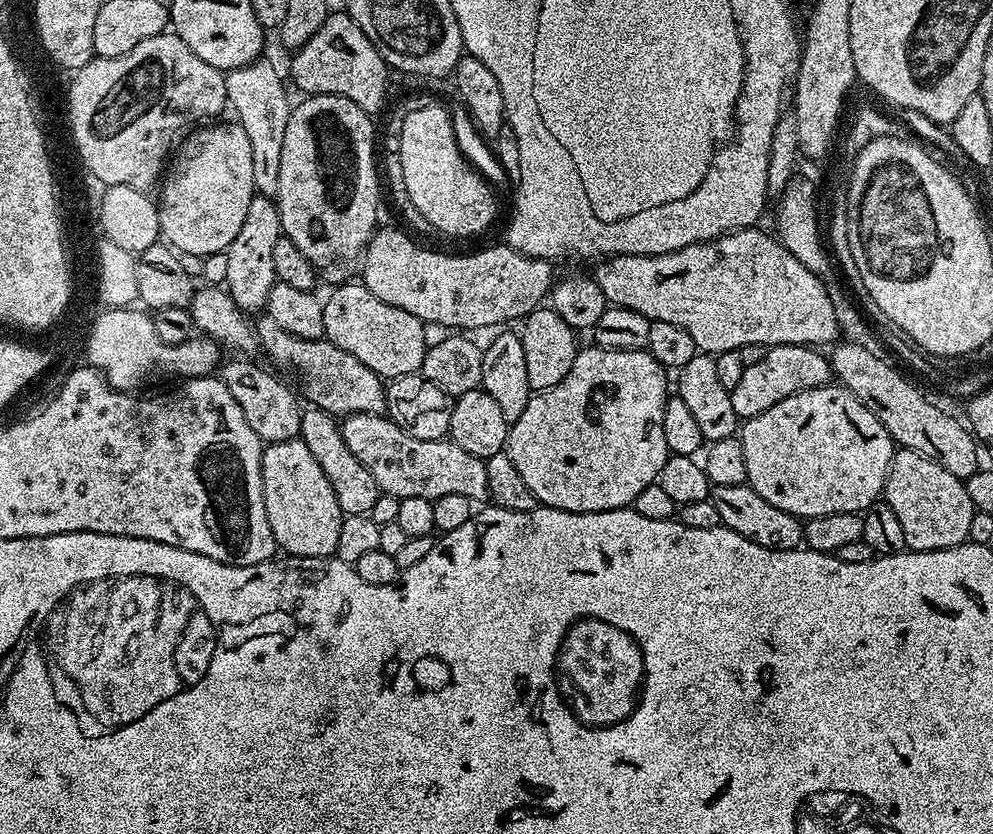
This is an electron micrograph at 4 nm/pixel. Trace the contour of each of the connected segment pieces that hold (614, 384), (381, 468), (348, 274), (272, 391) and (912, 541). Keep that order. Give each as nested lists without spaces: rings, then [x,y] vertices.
[[[599,346],[591,347],[581,347],[577,351],[574,366],[570,366],[570,374],[566,374],[566,378],[562,378],[562,382],[558,382],[558,386],[533,394],[528,399],[526,410],[522,410],[522,418],[515,420],[508,430],[507,454],[514,462],[514,466],[518,466],[518,474],[522,474],[526,486],[530,486],[530,490],[534,490],[537,501],[546,508],[561,508],[567,512],[605,512],[635,505],[638,494],[642,494],[642,490],[646,490],[646,486],[659,481],[662,466],[670,455],[666,446],[666,438],[662,434],[664,411],[670,395],[669,373],[647,350],[631,352],[630,350],[610,350]]]
[[[354,414],[343,417],[340,424],[340,433],[350,448],[350,454],[370,470],[370,474],[376,480],[381,493],[402,498],[426,498],[434,501],[446,494],[462,494],[462,498],[470,498],[473,502],[488,500],[488,483],[486,482],[486,466],[474,454],[466,454],[462,446],[458,446],[451,438],[442,440],[419,440],[401,430],[387,415],[381,414]]]
[[[309,95],[304,101],[293,107],[290,118],[286,122],[286,134],[282,137],[282,154],[278,162],[278,190],[274,197],[276,201],[276,209],[280,211],[280,231],[288,237],[290,242],[294,242],[294,246],[298,246],[298,250],[302,250],[302,254],[306,254],[306,258],[316,268],[316,275],[321,281],[324,280],[328,286],[335,286],[353,279],[352,276],[357,275],[358,265],[361,263],[364,255],[364,247],[368,244],[368,239],[372,237],[373,232],[378,227],[376,215],[380,212],[380,188],[382,192],[382,180],[376,177],[376,148],[372,143],[376,140],[376,132],[372,129],[373,117],[369,113],[364,112],[358,106],[354,106],[354,102],[350,102],[350,98],[342,98],[341,96],[314,96]]]
[[[225,359],[219,365],[218,375],[226,386],[226,390],[234,394],[234,402],[242,406],[242,414],[246,414],[246,422],[250,430],[254,430],[254,434],[258,434],[258,438],[265,445],[297,439],[300,435],[300,413],[302,411],[302,404],[297,393],[293,389],[292,393],[275,376],[277,375],[275,371],[267,372],[266,369],[259,368],[252,360],[227,360]]]
[[[897,447],[893,451],[882,500],[898,517],[905,549],[914,552],[933,552],[965,543],[970,518],[974,518],[977,512],[970,502],[970,494],[966,494],[964,481],[954,478],[950,470],[942,470],[938,462],[918,454],[912,448]]]

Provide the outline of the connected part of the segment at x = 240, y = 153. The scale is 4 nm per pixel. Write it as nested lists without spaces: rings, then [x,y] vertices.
[[[239,122],[220,123],[197,127],[184,137],[158,188],[160,235],[185,257],[203,258],[228,249],[246,222],[246,210],[256,192],[246,130]]]

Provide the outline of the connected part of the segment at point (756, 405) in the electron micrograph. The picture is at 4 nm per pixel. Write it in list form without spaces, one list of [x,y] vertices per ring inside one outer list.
[[[774,344],[769,347],[766,358],[754,366],[745,368],[738,386],[731,392],[734,414],[741,421],[770,410],[782,398],[793,396],[807,388],[825,387],[833,379],[834,373],[829,357],[823,351],[803,344]]]

